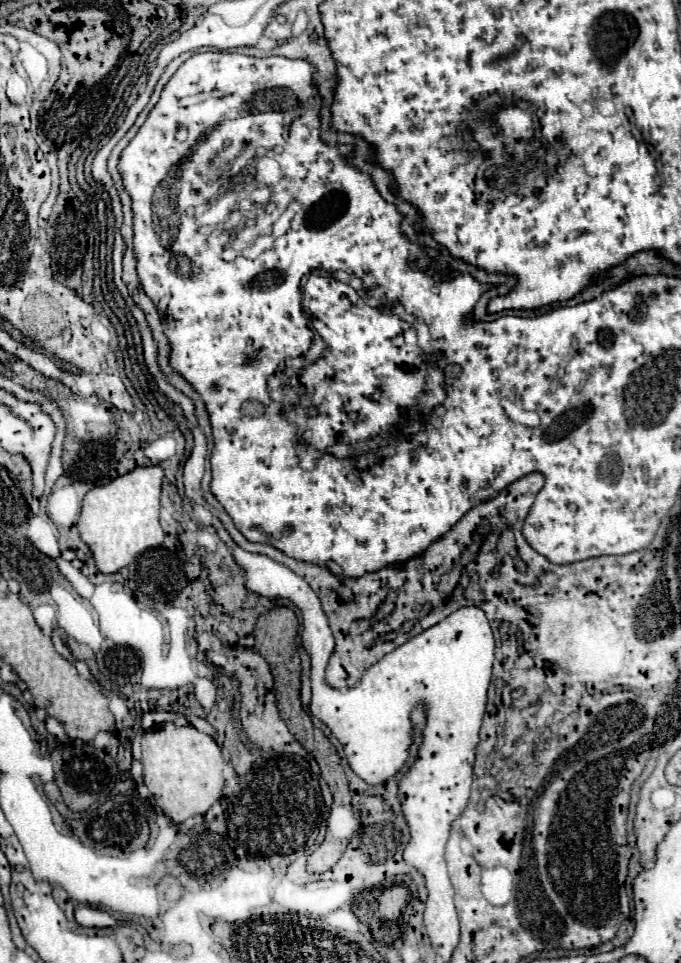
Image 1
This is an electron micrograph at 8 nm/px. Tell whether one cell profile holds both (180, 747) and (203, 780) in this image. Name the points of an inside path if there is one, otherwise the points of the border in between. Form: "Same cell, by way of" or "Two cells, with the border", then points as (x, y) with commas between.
Same cell, by way of (187, 763)

